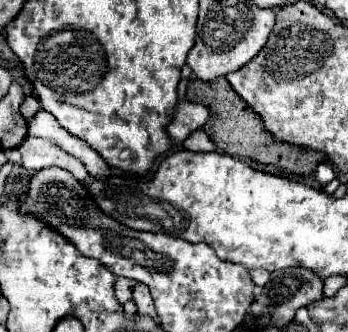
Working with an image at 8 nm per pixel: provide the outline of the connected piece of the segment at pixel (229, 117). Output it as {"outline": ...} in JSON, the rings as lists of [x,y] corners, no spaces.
{"outline":[[[218,77],[214,81],[192,79],[188,83],[188,89],[186,89],[186,99],[194,101],[194,103],[202,103],[202,105],[206,105],[210,109],[210,117],[208,117],[208,121],[206,121],[206,125],[202,129],[214,141],[214,145],[216,145],[216,149],[220,153],[232,155],[236,159],[252,159],[252,161],[266,163],[266,165],[270,163],[270,165],[282,167],[282,169],[286,169],[288,173],[294,173],[294,175],[308,175],[308,173],[312,173],[316,169],[318,163],[326,161],[326,157],[322,153],[314,151],[314,149],[306,149],[306,147],[276,141],[264,129],[262,119],[230,87],[226,77]]]}

